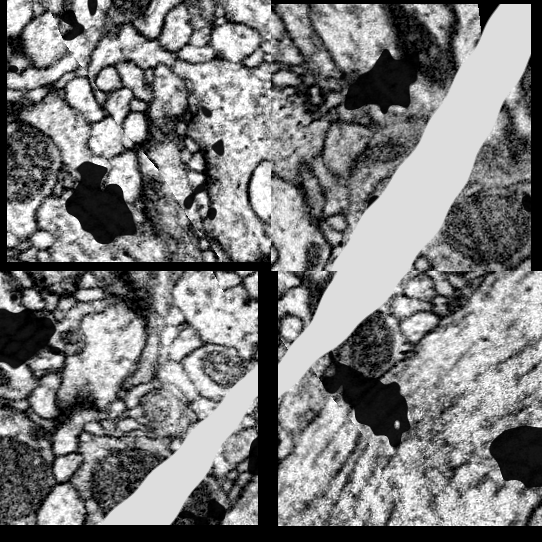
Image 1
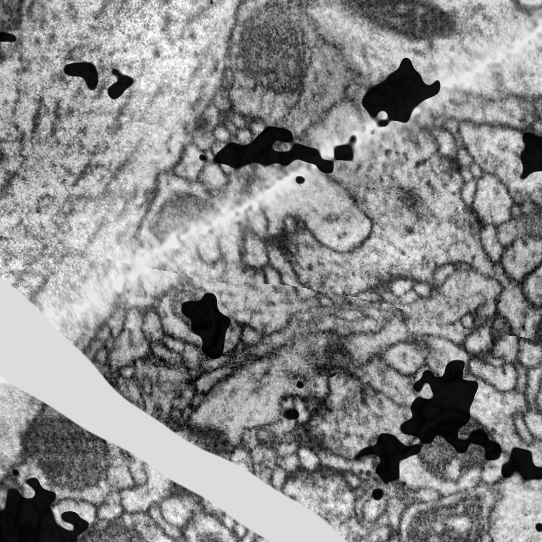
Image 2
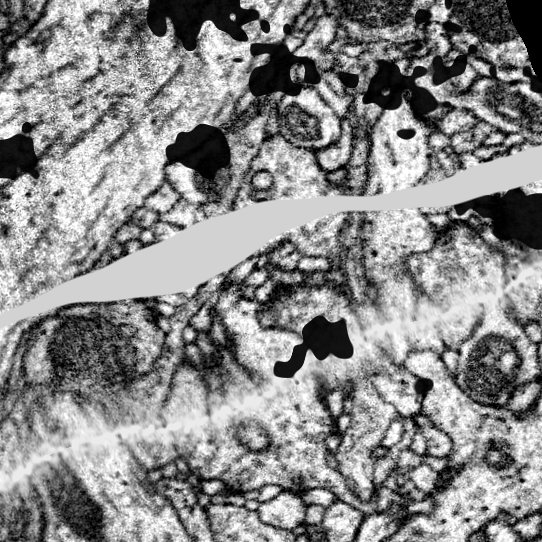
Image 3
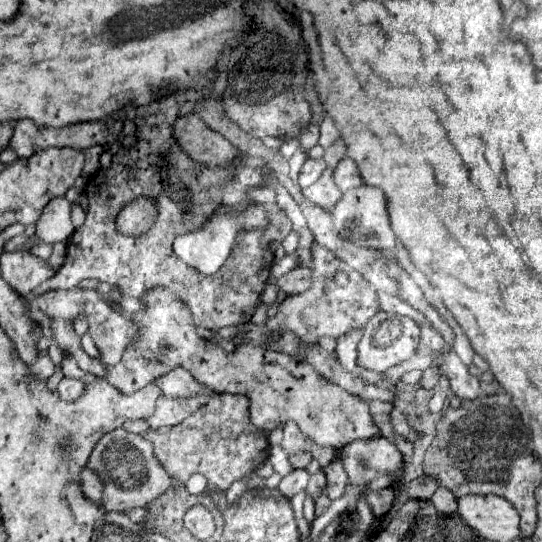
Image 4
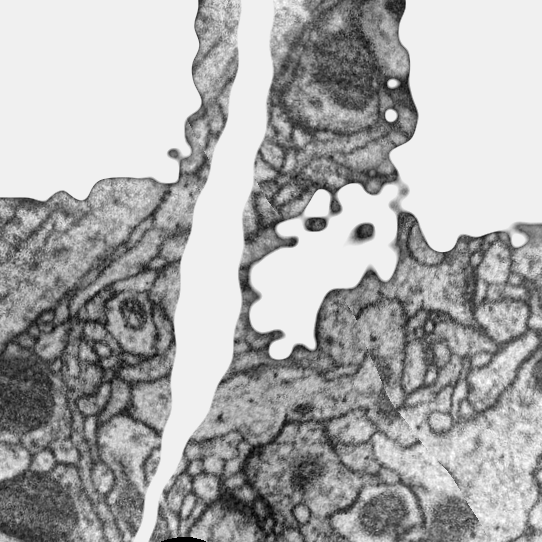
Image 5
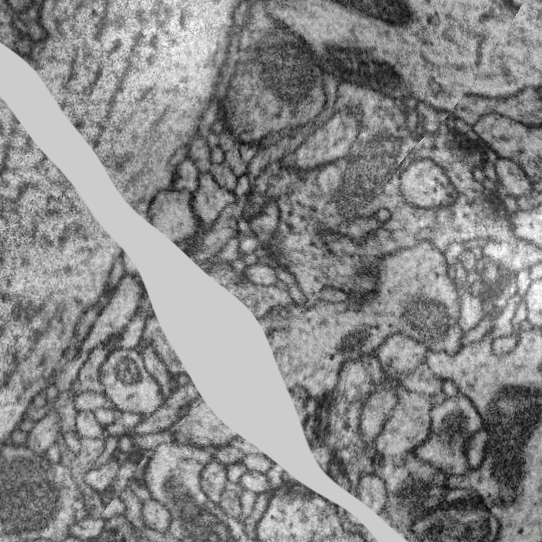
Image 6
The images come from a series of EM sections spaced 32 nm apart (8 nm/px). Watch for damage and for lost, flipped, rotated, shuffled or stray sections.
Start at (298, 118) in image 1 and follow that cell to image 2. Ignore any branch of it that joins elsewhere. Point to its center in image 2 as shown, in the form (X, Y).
(409, 240)

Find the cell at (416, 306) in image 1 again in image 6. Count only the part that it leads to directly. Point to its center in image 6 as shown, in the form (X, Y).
(209, 200)

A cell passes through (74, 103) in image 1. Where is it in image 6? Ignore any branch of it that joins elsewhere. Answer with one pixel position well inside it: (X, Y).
(505, 345)

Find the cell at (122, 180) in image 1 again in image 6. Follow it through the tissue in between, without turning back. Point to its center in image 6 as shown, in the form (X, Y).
(400, 353)

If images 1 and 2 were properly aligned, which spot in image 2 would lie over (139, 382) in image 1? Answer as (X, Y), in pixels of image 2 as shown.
(198, 389)

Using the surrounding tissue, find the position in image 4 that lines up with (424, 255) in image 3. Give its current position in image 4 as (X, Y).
(247, 410)

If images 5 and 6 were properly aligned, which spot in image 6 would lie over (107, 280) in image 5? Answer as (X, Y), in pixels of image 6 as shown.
(92, 344)

